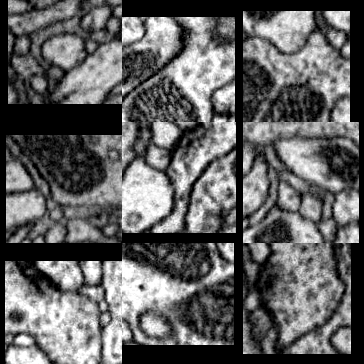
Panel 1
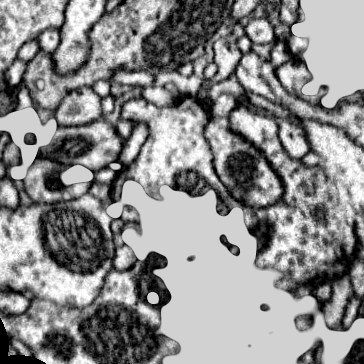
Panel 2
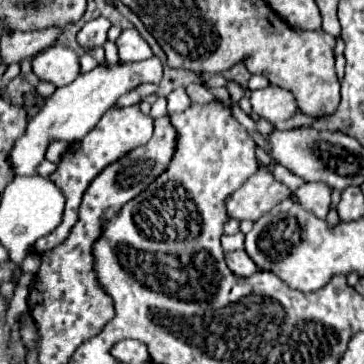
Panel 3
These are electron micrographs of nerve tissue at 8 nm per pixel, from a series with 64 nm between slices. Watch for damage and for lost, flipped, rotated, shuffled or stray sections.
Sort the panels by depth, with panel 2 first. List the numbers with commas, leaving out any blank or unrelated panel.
2, 3, 1

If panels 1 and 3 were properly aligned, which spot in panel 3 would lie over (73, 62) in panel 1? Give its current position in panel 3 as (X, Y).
(66, 80)

